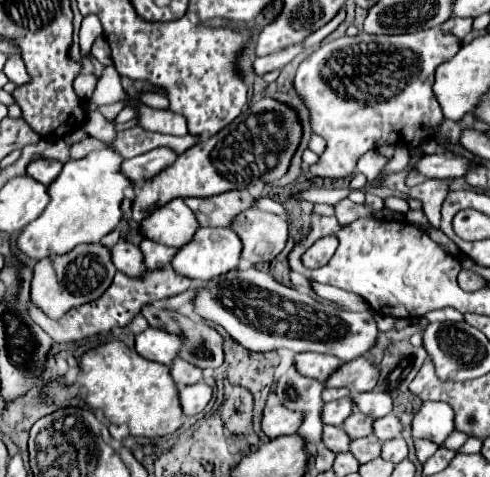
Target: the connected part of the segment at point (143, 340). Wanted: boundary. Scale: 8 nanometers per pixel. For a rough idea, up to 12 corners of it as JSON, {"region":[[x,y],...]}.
{"region":[[147,327],[135,335],[135,351],[145,359],[171,365],[181,337]]}

